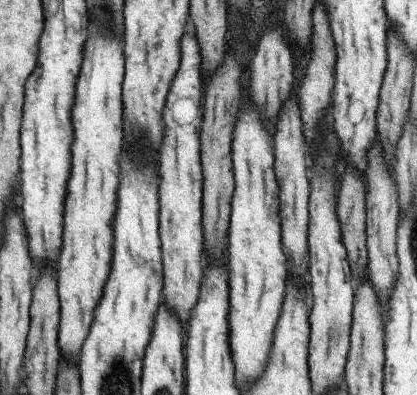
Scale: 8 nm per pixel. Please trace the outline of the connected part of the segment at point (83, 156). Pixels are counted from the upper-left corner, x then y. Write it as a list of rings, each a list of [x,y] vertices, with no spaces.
[[[87,25],[87,43],[79,79],[75,83],[75,105],[71,111],[73,145],[71,177],[63,215],[63,247],[57,265],[59,295],[59,353],[65,361],[77,363],[79,349],[93,321],[93,311],[101,297],[111,267],[115,191],[119,185],[121,151],[121,77],[123,53],[117,39],[107,37],[107,27]]]

